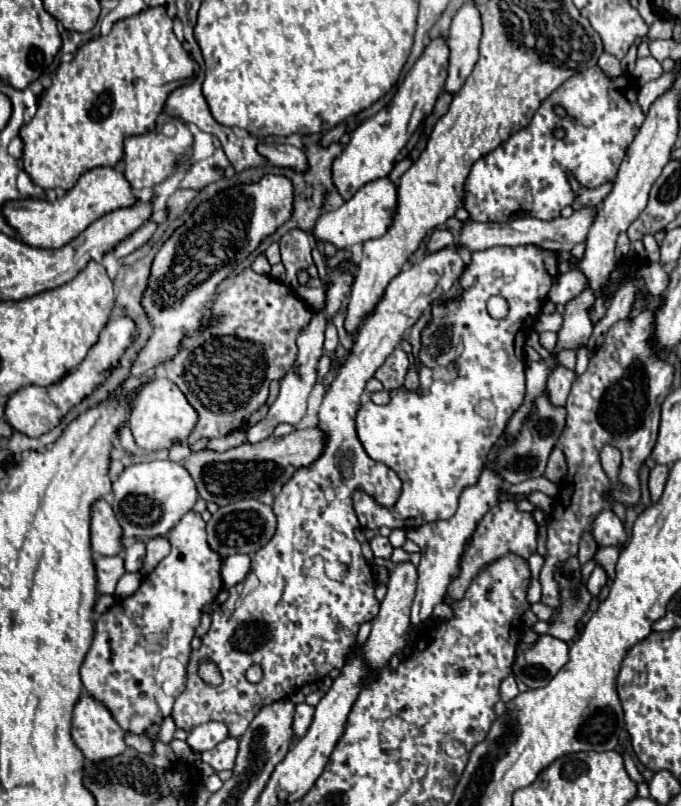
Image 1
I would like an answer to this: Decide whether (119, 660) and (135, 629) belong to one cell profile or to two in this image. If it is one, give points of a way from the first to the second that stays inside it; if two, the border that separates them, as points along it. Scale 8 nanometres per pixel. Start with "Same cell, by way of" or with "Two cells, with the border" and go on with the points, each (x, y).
Same cell, by way of (128, 645)

